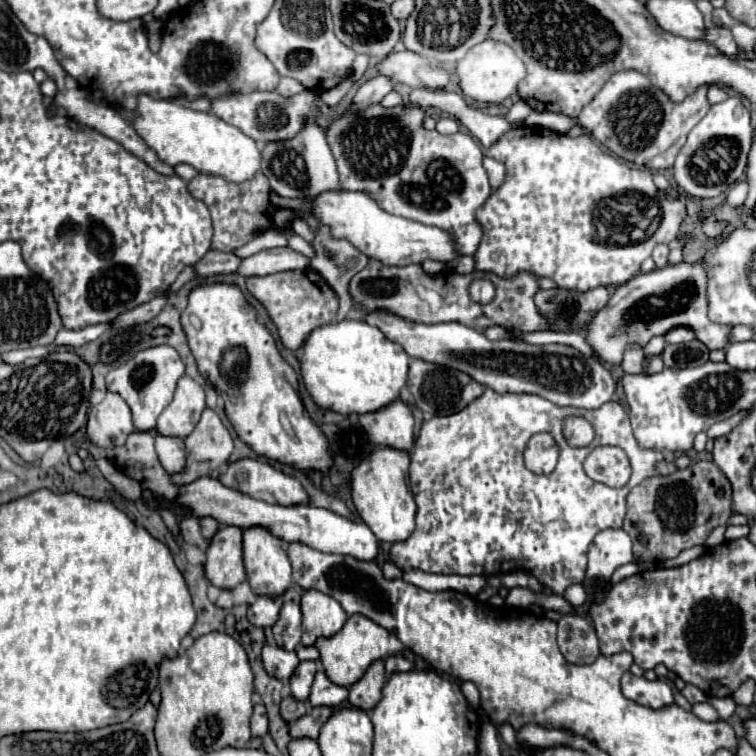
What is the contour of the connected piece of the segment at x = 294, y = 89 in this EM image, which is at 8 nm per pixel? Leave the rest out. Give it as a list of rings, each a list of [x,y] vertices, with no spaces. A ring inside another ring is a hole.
[[[281,77],[279,85],[277,85],[277,93],[279,93],[279,95],[285,95],[285,97],[291,97],[291,95],[303,91],[303,89],[305,89],[305,87],[303,87],[299,81],[291,79],[291,77]]]

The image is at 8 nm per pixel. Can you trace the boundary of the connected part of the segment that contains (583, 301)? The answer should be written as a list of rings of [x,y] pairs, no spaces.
[[[605,287],[589,289],[585,293],[569,289],[541,289],[533,297],[537,309],[547,319],[547,331],[579,333],[589,327],[599,309],[609,301]]]

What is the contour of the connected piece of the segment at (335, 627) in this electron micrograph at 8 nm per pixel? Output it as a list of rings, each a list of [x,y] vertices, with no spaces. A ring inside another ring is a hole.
[[[309,589],[301,597],[301,611],[303,611],[303,645],[313,645],[319,637],[333,637],[347,621],[347,613],[341,605],[317,591]]]

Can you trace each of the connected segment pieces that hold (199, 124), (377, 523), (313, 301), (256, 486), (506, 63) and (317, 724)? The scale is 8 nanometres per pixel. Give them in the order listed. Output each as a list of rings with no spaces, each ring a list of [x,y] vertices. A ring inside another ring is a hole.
[[[139,95],[133,127],[147,141],[147,145],[155,149],[159,159],[169,165],[187,163],[199,173],[219,175],[231,183],[249,181],[261,169],[261,149],[253,139],[249,139],[249,135],[213,113],[193,111],[185,105],[179,105],[179,101]]]
[[[379,447],[351,471],[351,495],[363,523],[379,541],[405,541],[415,529],[415,501],[407,485],[409,453],[391,447]]]
[[[313,269],[283,271],[283,273],[265,275],[265,277],[249,277],[247,289],[265,305],[265,309],[269,311],[279,331],[281,343],[291,351],[301,349],[313,329],[333,323],[337,315],[337,307],[339,307],[337,293]]]
[[[239,459],[235,463],[229,463],[227,471],[219,479],[221,479],[223,485],[237,489],[241,493],[247,493],[253,499],[261,499],[265,503],[277,503],[277,505],[283,505],[283,507],[293,507],[297,503],[309,503],[311,501],[309,493],[305,491],[305,487],[301,485],[299,479],[285,475],[283,471],[271,467],[269,463],[263,463],[263,461],[257,461],[257,459]]]
[[[487,39],[475,45],[457,65],[457,75],[461,81],[463,95],[479,103],[503,103],[507,97],[517,93],[517,83],[525,77],[525,65],[517,53],[501,41]]]
[[[313,707],[307,715],[297,719],[291,725],[291,737],[311,737],[317,739],[323,723],[331,717],[333,709],[331,707]]]

